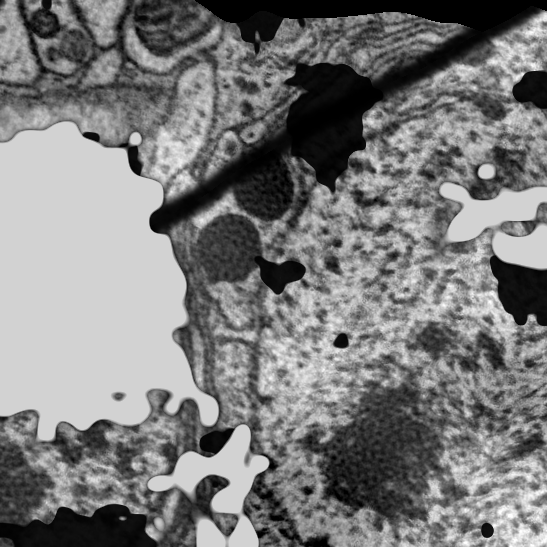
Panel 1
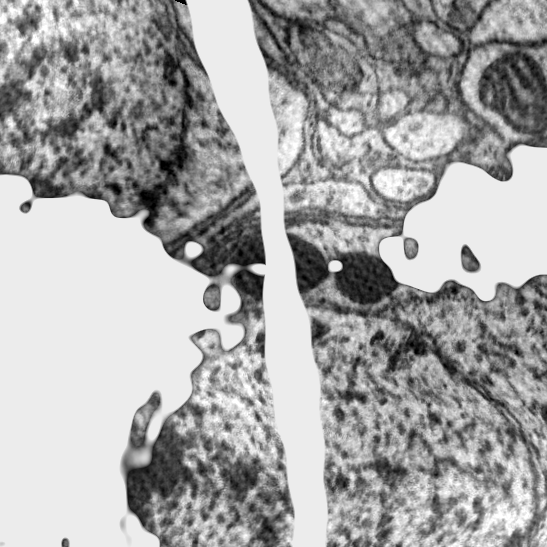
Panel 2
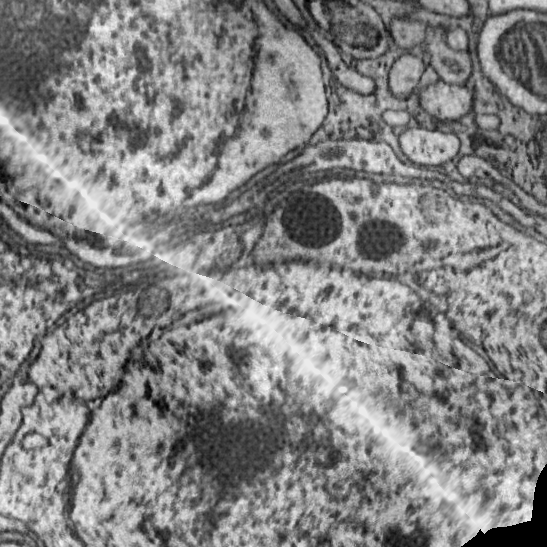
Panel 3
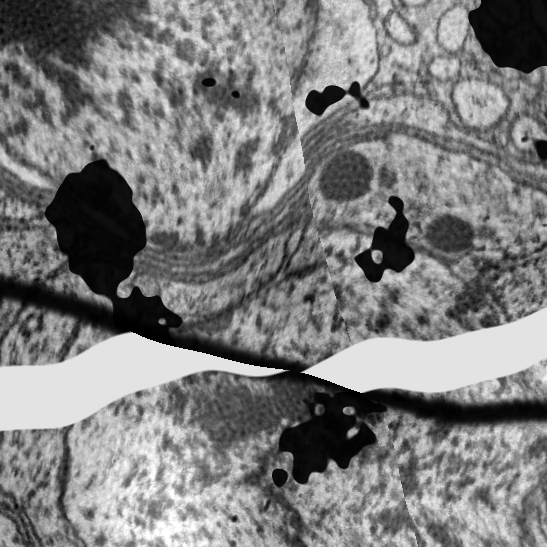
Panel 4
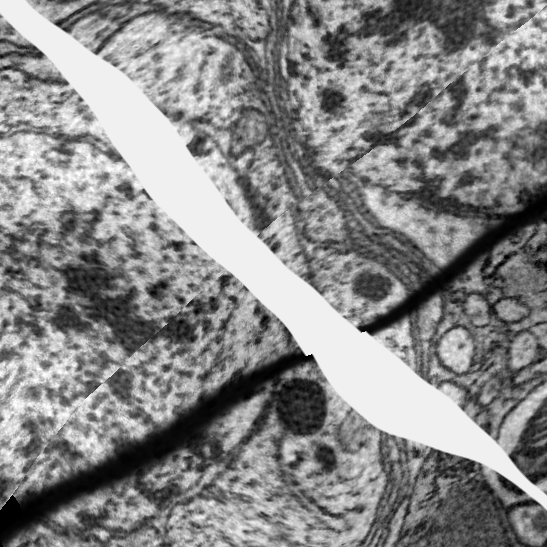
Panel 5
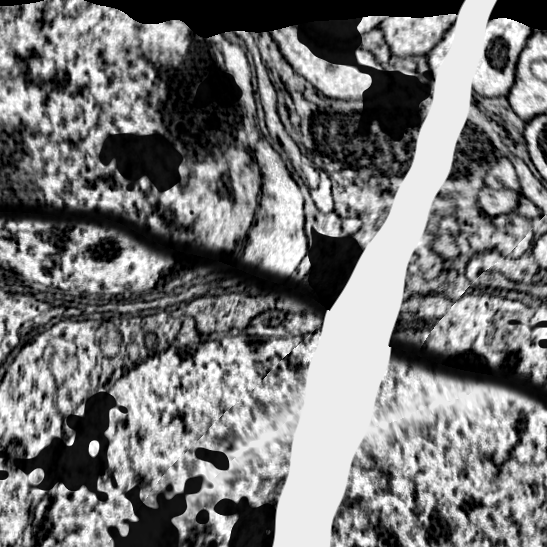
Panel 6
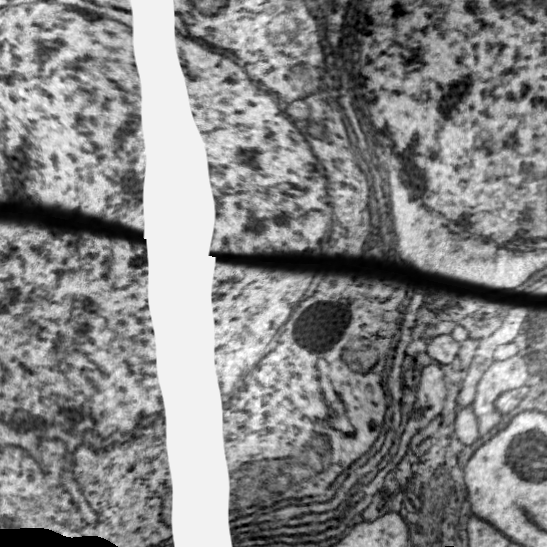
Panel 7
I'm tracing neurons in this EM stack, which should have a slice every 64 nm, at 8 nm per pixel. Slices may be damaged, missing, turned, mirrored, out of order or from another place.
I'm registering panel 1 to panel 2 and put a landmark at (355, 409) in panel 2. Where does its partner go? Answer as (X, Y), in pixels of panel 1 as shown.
(393, 253)

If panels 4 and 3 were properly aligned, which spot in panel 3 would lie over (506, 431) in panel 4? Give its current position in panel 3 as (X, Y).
(499, 476)

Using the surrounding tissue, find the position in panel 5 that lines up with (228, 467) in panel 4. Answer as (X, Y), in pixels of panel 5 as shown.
(33, 277)

